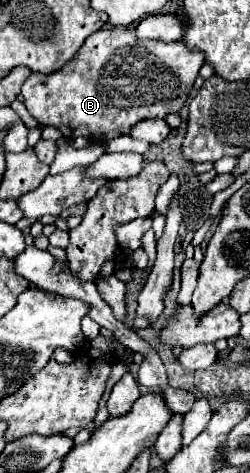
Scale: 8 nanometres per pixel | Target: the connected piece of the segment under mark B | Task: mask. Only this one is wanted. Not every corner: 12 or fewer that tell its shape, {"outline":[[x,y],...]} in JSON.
{"outline":[[100,28],[24,106],[106,142],[186,104],[200,50]]}

